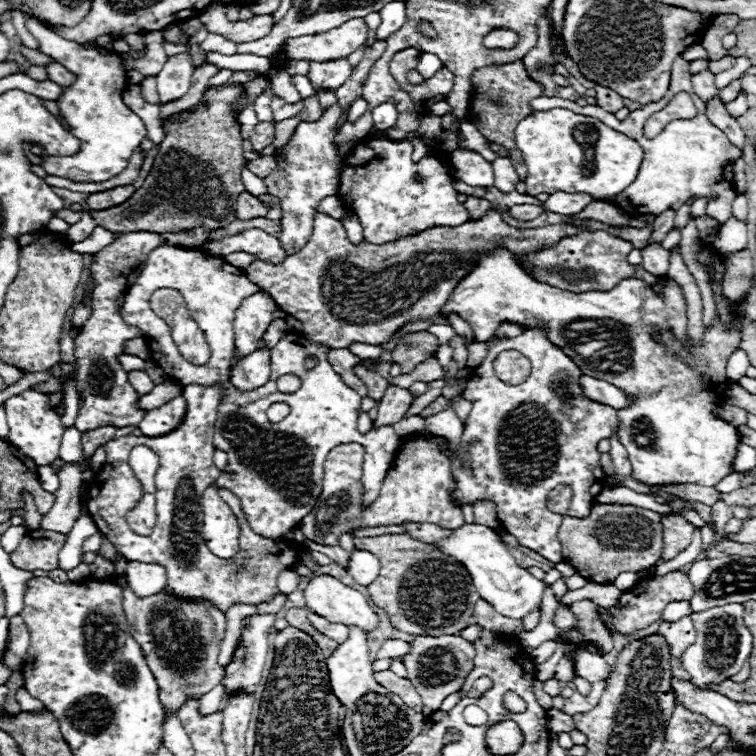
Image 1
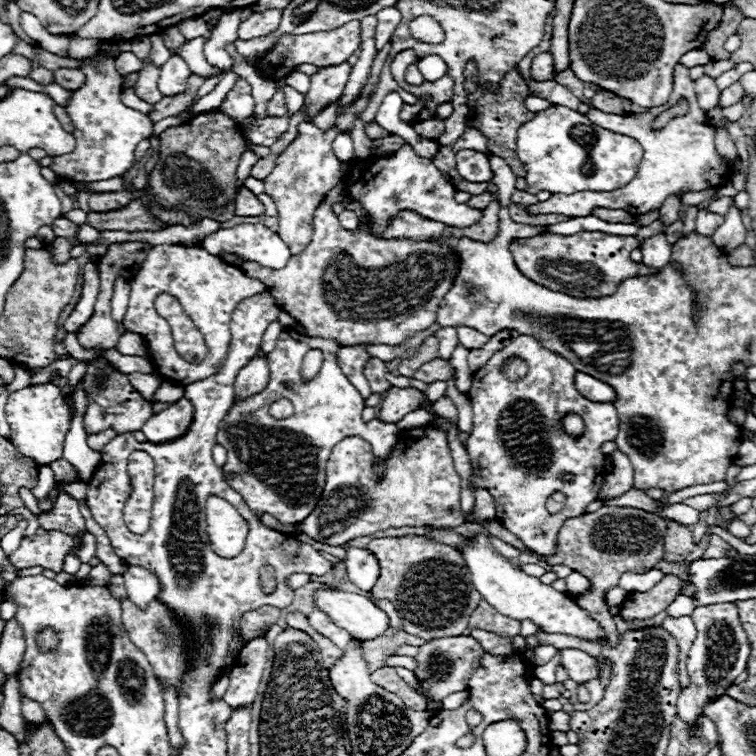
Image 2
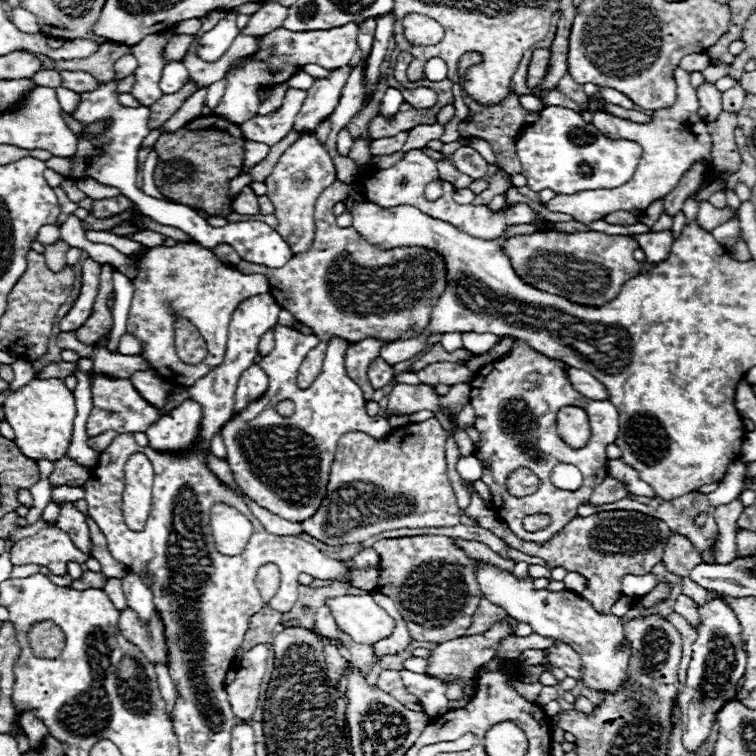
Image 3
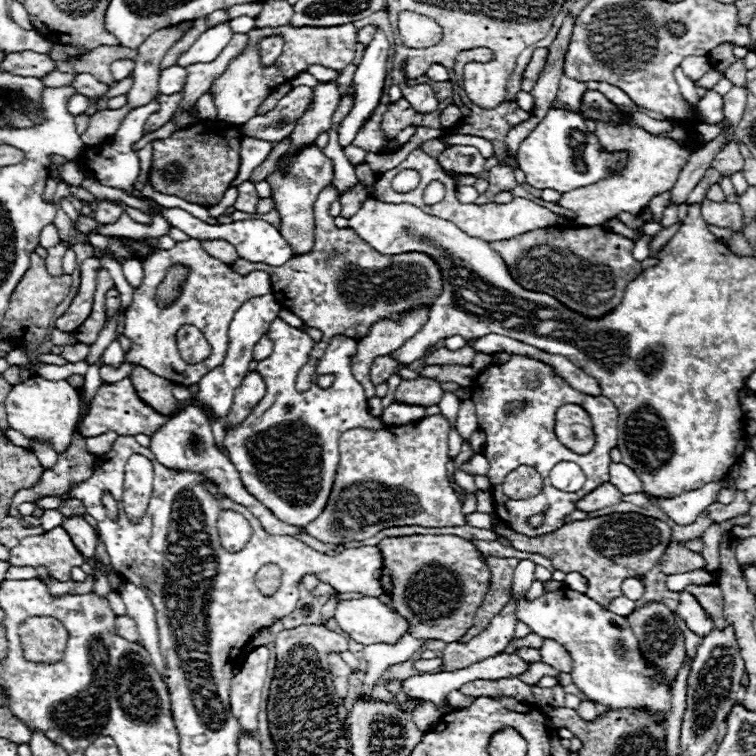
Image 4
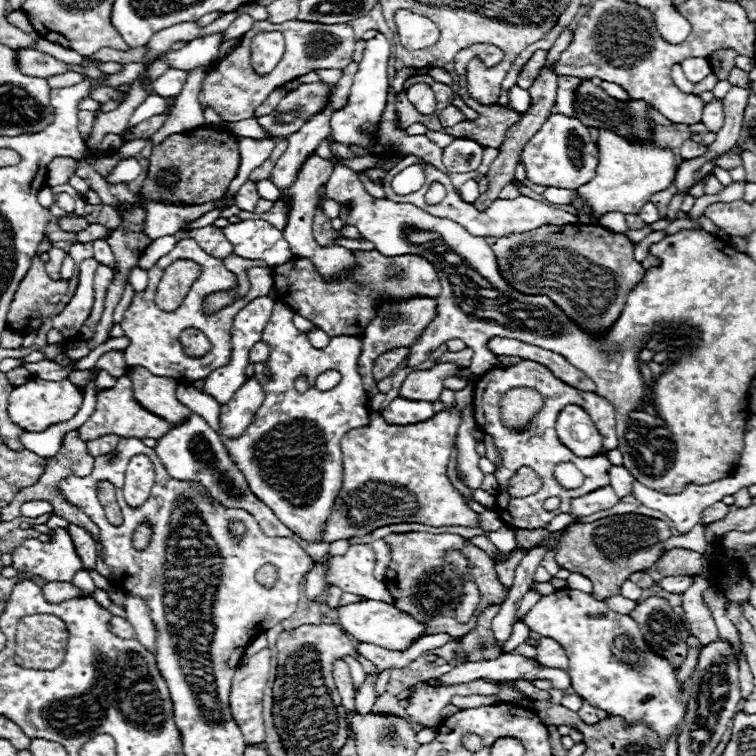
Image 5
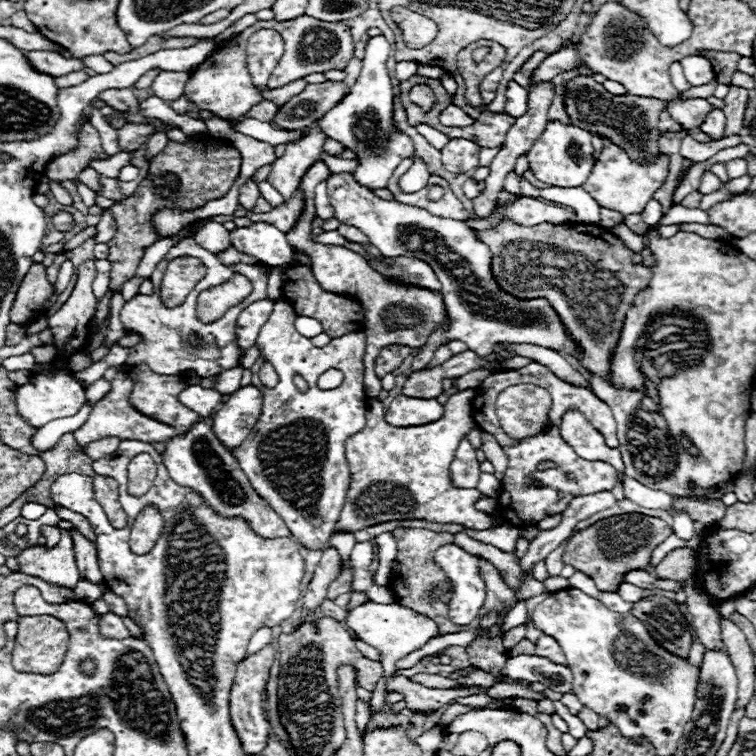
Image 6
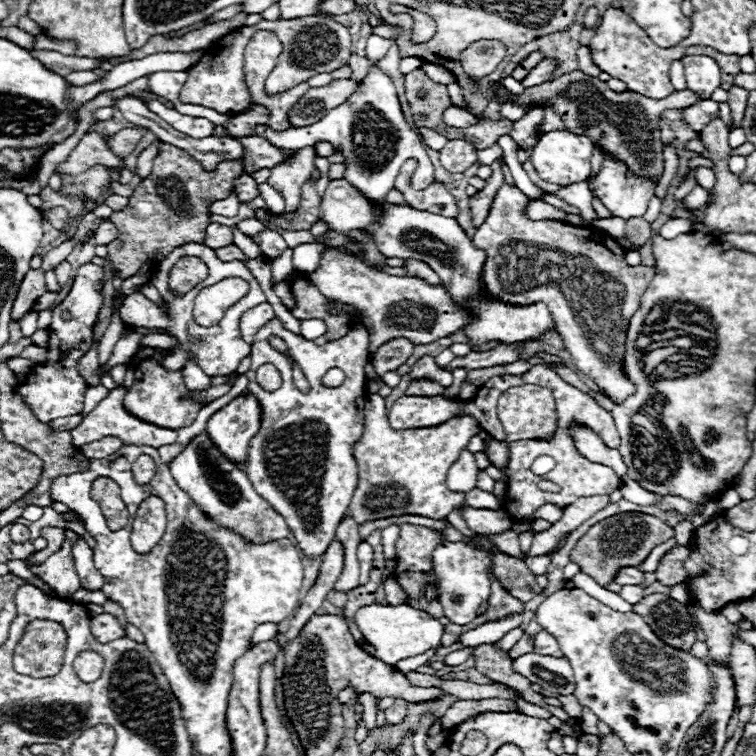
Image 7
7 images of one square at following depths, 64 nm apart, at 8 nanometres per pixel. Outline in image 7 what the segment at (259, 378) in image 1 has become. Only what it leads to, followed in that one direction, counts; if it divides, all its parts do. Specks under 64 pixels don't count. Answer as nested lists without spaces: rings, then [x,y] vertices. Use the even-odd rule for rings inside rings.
[[[244,392],[206,422],[206,434],[228,460],[244,468],[250,440],[258,434],[260,422],[262,416],[258,400]]]

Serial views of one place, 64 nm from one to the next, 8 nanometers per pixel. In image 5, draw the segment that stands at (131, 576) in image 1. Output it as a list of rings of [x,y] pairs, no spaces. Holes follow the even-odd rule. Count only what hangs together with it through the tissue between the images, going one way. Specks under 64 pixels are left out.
[[[126,596],[126,614],[128,620],[132,622],[134,630],[136,630],[136,638],[154,654],[154,628],[152,628],[152,620],[148,616],[148,608],[140,598],[132,598]]]

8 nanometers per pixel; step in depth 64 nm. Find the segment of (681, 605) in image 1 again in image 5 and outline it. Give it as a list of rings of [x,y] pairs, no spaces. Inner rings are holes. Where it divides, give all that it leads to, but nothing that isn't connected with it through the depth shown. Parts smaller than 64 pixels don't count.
[[[696,576],[692,586],[682,592],[682,610],[686,616],[688,630],[696,636],[704,646],[718,638],[716,622],[712,618],[710,608],[704,602],[704,590],[710,586],[710,580],[704,576]]]

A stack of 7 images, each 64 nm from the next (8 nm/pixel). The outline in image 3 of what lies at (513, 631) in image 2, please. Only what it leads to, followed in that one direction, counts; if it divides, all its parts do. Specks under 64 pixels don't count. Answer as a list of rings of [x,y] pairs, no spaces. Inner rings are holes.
[[[481,598],[476,614],[474,614],[474,620],[472,620],[472,626],[468,628],[468,632],[470,632],[470,634],[484,632],[484,630],[490,628],[492,622],[502,620],[502,618],[506,618],[506,612],[504,612],[500,606],[492,604],[492,602],[486,600],[486,598]]]

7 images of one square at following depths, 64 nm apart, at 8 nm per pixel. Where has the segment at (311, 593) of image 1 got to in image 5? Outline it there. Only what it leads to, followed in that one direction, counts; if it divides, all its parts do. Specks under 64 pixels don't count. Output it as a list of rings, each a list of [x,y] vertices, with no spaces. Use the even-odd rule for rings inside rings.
[[[360,600],[348,606],[340,606],[340,626],[358,642],[376,644],[386,650],[406,650],[414,640],[426,634],[424,622],[418,622],[414,616],[408,616],[408,612],[400,612],[392,604],[376,600]]]

